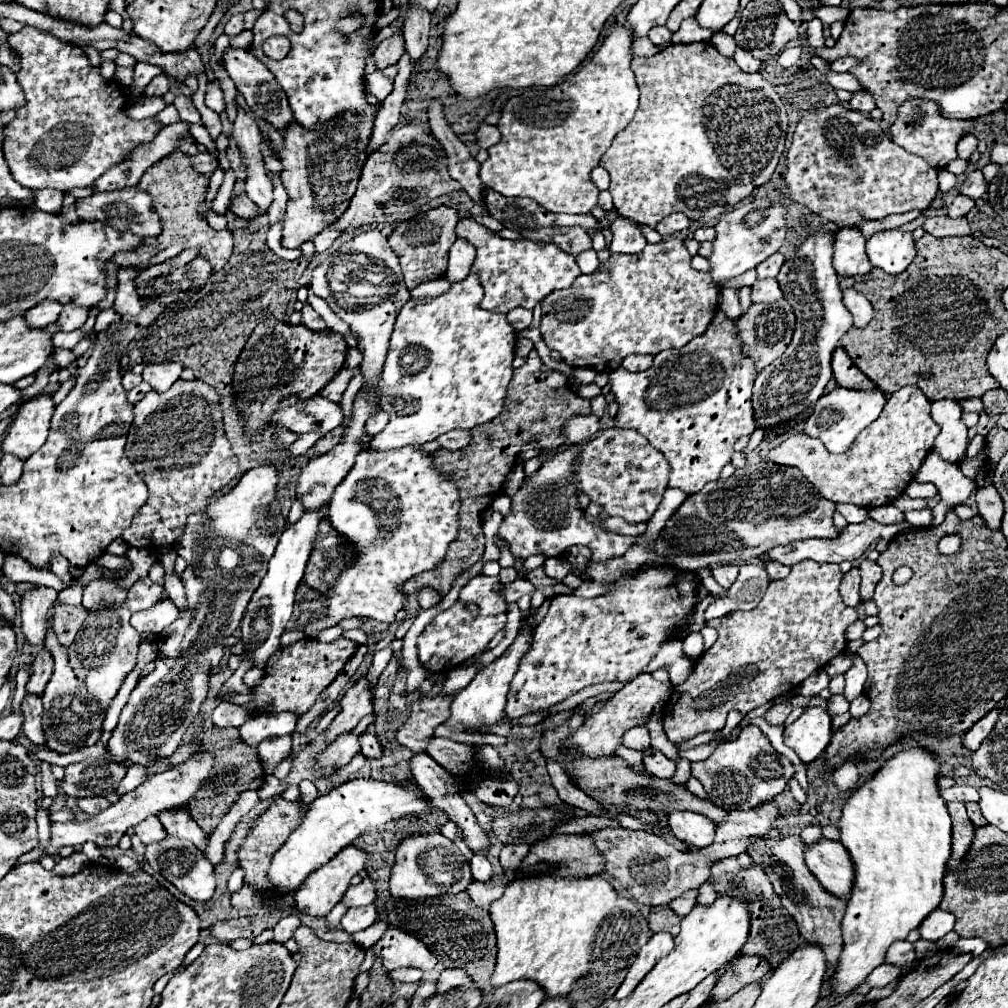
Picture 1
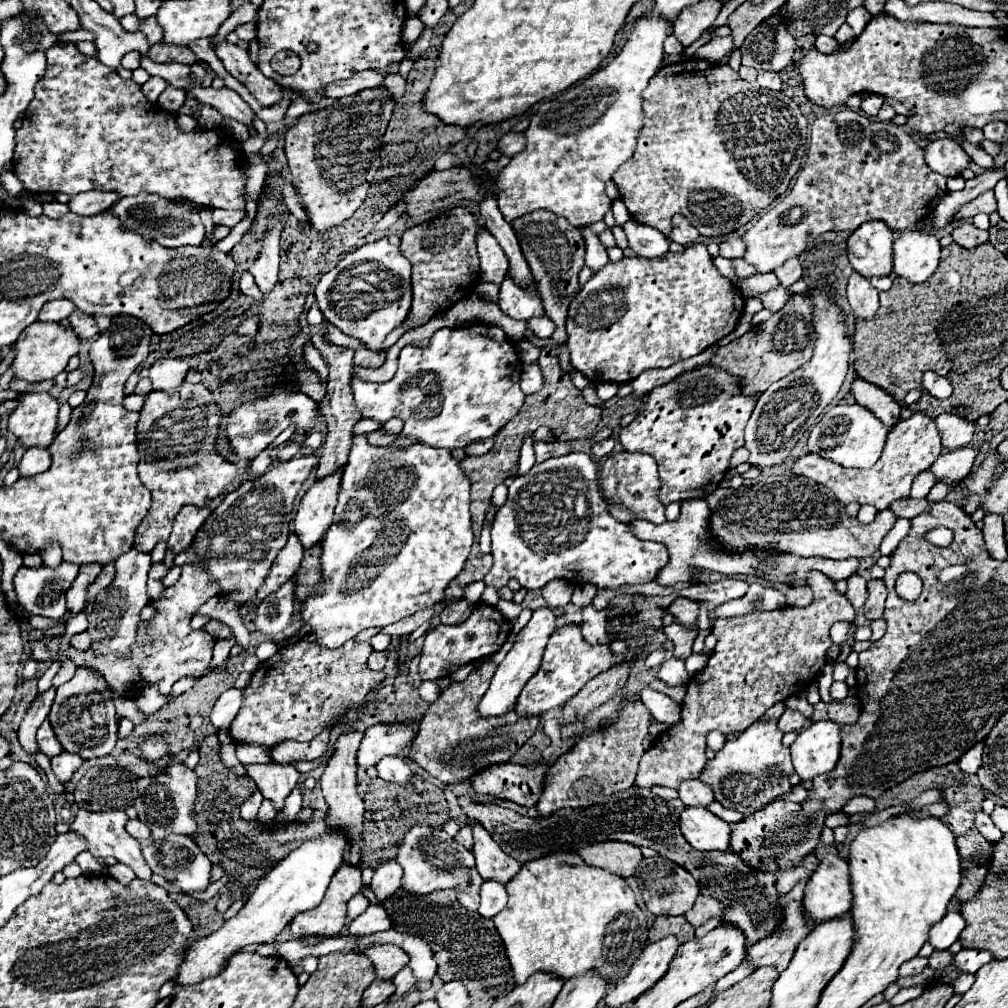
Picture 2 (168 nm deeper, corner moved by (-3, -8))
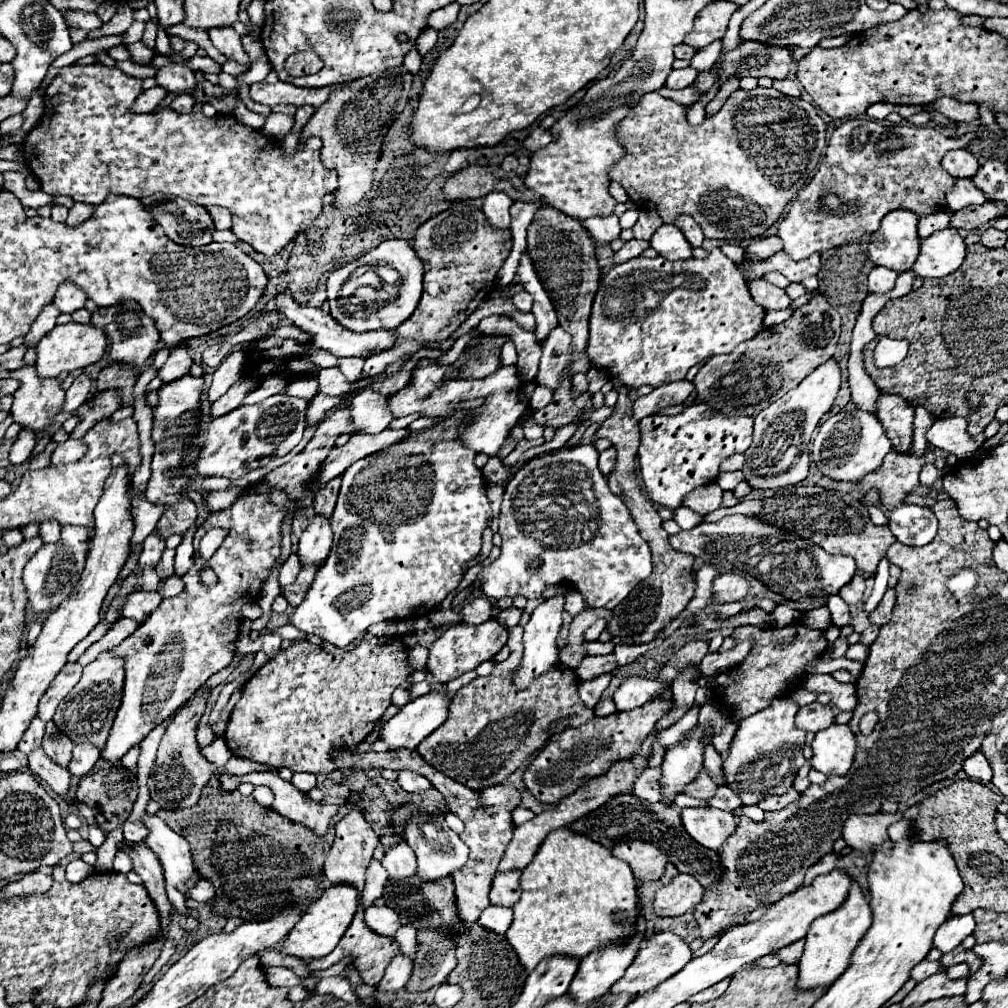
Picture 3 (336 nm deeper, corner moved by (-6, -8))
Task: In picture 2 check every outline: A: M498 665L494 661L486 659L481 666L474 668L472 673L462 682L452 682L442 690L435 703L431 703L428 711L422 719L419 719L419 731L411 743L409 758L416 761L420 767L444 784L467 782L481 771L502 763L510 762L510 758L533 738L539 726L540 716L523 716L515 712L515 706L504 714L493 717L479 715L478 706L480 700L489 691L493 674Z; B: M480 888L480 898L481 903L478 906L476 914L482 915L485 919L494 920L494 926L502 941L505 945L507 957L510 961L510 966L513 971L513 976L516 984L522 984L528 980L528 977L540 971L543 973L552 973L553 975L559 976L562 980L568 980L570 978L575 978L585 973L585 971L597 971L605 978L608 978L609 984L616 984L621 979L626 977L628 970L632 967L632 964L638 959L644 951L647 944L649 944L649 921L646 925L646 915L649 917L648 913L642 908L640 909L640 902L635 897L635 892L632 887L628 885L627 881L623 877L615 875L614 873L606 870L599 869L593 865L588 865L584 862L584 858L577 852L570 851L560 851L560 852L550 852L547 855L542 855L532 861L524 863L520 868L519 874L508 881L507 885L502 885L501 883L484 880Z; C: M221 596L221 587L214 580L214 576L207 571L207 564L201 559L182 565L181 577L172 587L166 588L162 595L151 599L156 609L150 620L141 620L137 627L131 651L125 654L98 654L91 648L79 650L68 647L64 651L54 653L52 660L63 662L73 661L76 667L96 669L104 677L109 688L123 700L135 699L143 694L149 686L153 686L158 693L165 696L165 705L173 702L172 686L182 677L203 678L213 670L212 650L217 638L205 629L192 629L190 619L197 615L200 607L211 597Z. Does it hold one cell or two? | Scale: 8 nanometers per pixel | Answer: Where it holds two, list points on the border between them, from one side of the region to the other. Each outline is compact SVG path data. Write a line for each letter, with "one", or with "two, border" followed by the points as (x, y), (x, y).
A: one
B: two, border (505, 885), (507, 902), (494, 919)
C: one

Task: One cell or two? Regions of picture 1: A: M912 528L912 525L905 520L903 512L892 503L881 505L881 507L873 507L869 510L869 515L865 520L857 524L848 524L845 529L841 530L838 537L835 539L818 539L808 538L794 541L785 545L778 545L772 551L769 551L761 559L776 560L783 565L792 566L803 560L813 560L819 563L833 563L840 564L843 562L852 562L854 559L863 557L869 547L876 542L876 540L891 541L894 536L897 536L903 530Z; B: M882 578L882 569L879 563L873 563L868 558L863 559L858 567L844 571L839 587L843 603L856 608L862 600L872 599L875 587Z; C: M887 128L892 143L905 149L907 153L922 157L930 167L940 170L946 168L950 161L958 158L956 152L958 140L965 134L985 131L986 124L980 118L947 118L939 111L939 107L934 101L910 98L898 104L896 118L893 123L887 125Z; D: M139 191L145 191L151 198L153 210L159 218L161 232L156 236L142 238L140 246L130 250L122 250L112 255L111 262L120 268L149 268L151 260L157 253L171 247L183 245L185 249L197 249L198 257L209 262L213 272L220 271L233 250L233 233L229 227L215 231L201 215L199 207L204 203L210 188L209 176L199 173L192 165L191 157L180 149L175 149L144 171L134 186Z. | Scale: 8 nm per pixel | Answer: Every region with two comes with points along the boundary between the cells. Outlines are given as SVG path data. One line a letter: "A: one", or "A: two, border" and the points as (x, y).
A: two, border (868, 515), (882, 524), (896, 524), (905, 520)
B: two, border (858, 568), (860, 576), (859, 595), (862, 599)
C: one
D: one

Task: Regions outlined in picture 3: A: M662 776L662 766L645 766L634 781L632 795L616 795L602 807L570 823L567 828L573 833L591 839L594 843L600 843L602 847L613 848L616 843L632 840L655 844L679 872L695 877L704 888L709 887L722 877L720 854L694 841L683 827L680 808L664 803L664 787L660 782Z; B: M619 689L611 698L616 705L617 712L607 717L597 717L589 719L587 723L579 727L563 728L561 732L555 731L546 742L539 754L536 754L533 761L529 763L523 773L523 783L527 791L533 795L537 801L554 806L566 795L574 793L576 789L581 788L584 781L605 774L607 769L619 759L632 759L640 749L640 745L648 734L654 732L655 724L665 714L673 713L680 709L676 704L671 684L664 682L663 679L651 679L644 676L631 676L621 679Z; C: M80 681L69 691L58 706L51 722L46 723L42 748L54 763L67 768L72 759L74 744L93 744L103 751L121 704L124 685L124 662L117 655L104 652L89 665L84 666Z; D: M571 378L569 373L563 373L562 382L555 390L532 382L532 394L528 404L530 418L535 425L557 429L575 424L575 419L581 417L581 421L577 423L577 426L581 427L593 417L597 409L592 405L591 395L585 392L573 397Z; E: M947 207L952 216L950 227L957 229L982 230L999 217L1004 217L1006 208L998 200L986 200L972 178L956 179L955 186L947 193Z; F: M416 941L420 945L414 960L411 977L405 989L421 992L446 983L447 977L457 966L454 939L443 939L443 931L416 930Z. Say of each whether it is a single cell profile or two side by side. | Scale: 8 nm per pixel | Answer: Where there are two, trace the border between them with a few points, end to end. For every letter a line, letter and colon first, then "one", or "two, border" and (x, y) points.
A: two, border (633, 794), (650, 802), (663, 801)
B: two, border (617, 712), (631, 710), (651, 699), (665, 699), (669, 704), (668, 712)
C: two, border (52, 719), (52, 722), (73, 744)
D: two, border (554, 390), (551, 399), (545, 406), (530, 410)
E: two, border (986, 200), (977, 205), (963, 206), (952, 212)
F: one

